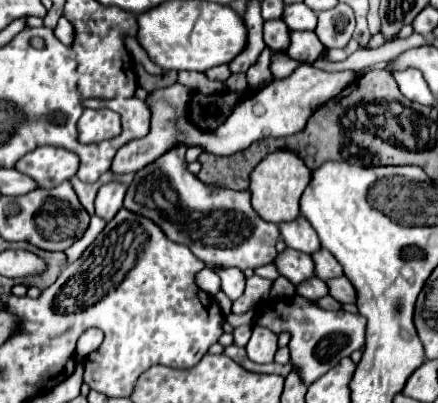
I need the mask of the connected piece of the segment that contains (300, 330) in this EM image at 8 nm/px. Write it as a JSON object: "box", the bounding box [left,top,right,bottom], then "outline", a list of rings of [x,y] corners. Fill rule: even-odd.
{"box":[257,296,365,384],"outline":[[[293,296],[291,300],[267,302],[261,310],[261,318],[257,324],[277,334],[291,334],[291,364],[299,368],[305,384],[313,384],[313,380],[317,380],[335,364],[339,364],[341,358],[347,358],[355,350],[361,350],[365,340],[365,320],[361,314],[351,314],[343,310],[323,310],[303,300],[301,296]]]}

